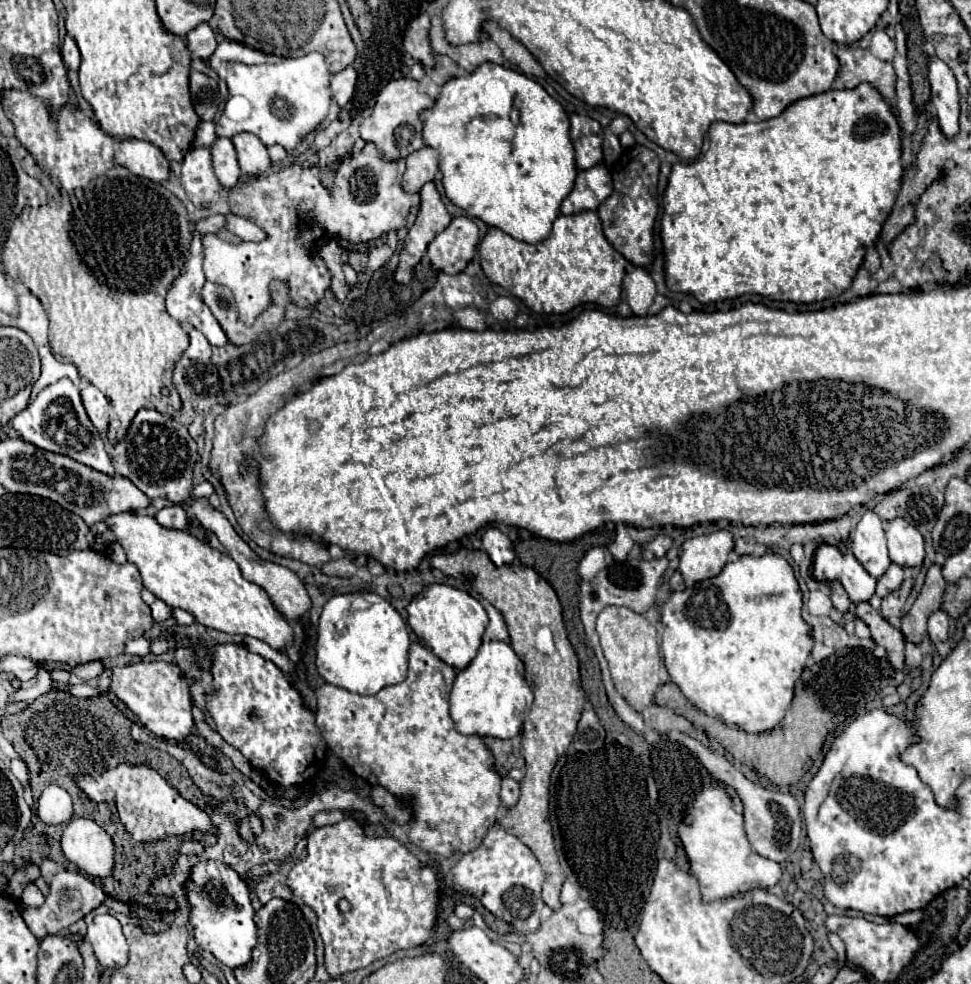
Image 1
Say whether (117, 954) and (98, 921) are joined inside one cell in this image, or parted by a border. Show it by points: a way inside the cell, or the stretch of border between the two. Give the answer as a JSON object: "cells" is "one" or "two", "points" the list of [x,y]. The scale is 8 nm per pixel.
{"cells":"one","points":[[108,938]]}

